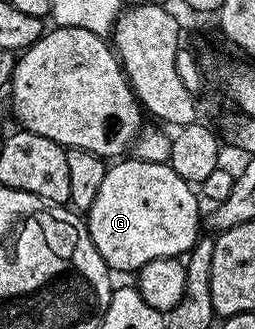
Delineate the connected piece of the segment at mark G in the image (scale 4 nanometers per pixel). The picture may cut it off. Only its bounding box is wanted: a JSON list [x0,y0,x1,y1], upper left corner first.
[87,157,203,272]

